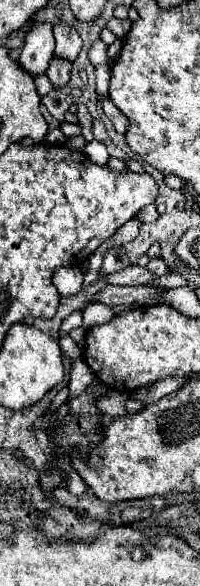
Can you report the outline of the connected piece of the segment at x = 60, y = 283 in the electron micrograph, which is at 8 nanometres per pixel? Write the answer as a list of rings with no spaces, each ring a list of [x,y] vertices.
[[[65,266],[59,268],[53,276],[53,284],[61,296],[75,296],[83,288],[83,272],[79,266]]]

